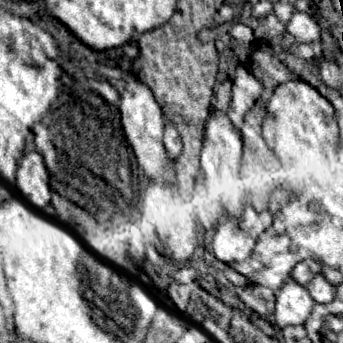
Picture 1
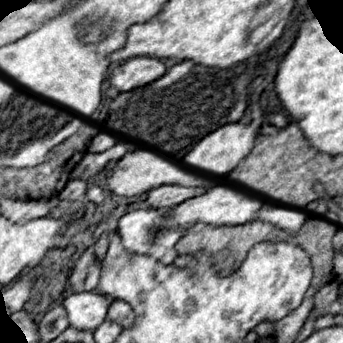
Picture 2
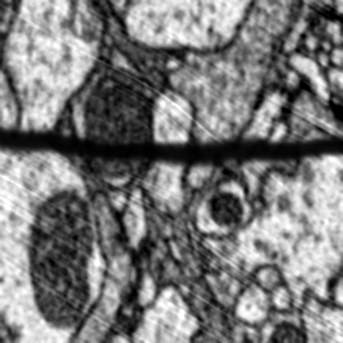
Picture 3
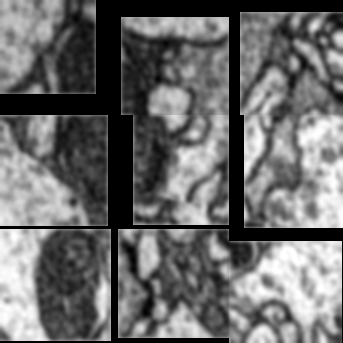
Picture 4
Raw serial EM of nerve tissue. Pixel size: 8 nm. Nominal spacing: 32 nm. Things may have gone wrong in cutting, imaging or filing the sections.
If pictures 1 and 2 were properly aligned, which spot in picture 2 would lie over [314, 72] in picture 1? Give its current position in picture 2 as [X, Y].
[324, 279]

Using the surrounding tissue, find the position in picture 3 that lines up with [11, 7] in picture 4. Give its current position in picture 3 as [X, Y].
[39, 55]

